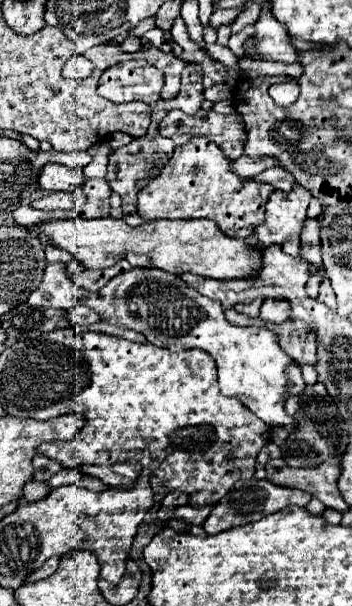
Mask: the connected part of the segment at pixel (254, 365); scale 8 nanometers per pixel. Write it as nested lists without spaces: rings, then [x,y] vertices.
[[[53,263],[45,269],[41,285],[29,295],[29,305],[71,311],[77,303],[83,303],[97,311],[105,323],[135,329],[157,347],[203,349],[211,353],[217,363],[219,389],[223,395],[239,399],[269,427],[283,427],[289,433],[297,431],[297,421],[285,413],[285,401],[291,393],[301,395],[305,391],[305,381],[301,367],[285,355],[279,347],[279,337],[273,331],[231,325],[217,301],[199,295],[179,275],[161,269],[135,269],[121,273],[97,293],[87,293],[67,277],[65,267],[65,263]]]

